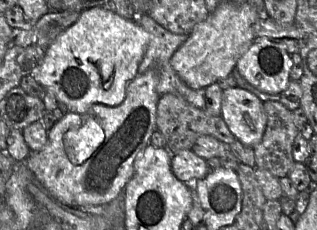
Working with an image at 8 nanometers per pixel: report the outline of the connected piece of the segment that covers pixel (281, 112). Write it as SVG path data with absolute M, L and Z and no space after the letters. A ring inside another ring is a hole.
M265 101L263 105L267 125L261 142L253 148L256 167L266 169L278 178L285 177L295 163L292 148L299 128L292 111L281 103Z

